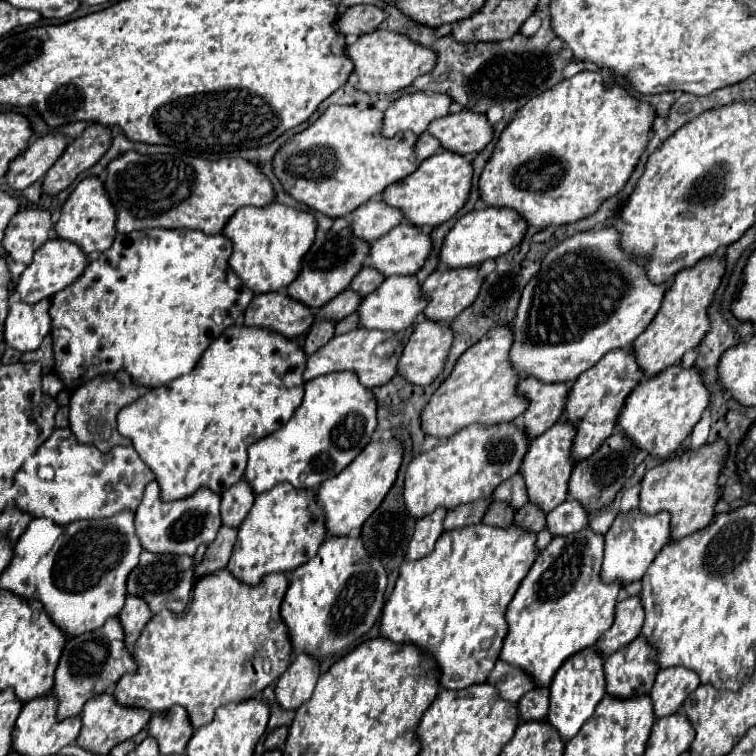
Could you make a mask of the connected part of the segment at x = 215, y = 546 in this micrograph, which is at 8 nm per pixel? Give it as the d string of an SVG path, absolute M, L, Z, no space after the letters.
M223 525L219 529L219 533L217 533L217 539L207 547L205 559L197 565L195 575L203 577L203 575L209 575L209 573L213 573L217 569L227 567L227 561L231 557L233 545L235 545L235 539L237 539L237 529Z

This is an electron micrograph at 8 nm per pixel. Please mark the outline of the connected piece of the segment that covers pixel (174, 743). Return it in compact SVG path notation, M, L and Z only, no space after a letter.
M171 707L165 715L153 715L149 735L157 739L161 755L173 755L185 751L193 735L193 727L189 727L189 715L185 715L183 707Z

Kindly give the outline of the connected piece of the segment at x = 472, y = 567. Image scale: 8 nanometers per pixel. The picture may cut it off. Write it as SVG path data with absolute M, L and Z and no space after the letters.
M477 523L445 531L429 555L401 565L395 589L383 607L381 635L391 641L411 641L423 649L427 647L441 667L441 687L445 689L465 689L469 685L487 681L497 663L497 655L501 653L501 643L505 641L505 611L521 579L527 575L529 567L539 555L535 541L537 533L523 531L519 525L493 527Z

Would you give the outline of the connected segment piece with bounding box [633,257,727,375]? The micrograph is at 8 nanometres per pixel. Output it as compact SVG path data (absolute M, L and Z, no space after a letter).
M705 257L697 265L677 273L675 281L671 283L669 291L663 297L659 313L649 323L649 327L635 339L633 351L637 355L639 367L647 375L661 373L661 371L665 371L665 367L681 363L681 357L685 355L685 351L693 349L701 343L701 339L705 337L705 333L709 331L709 325L711 325L709 307L723 281L725 267L727 267L725 257Z

